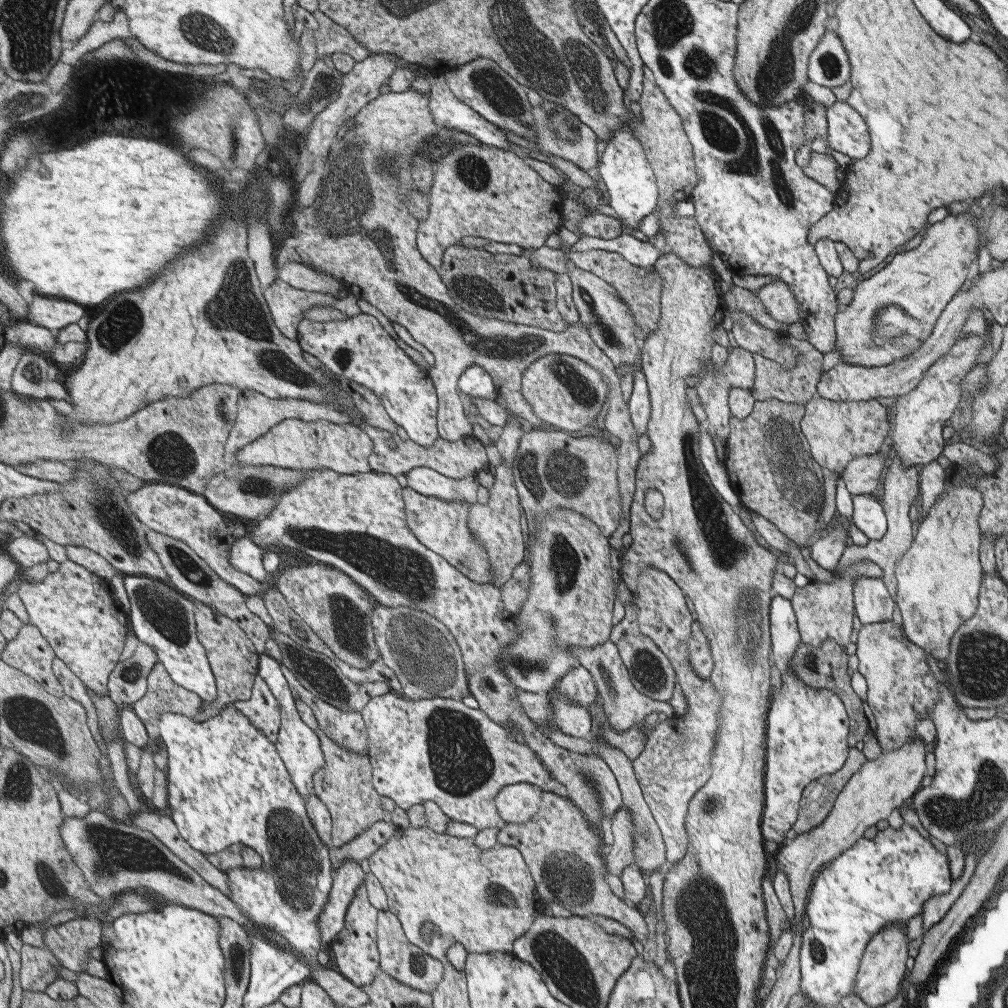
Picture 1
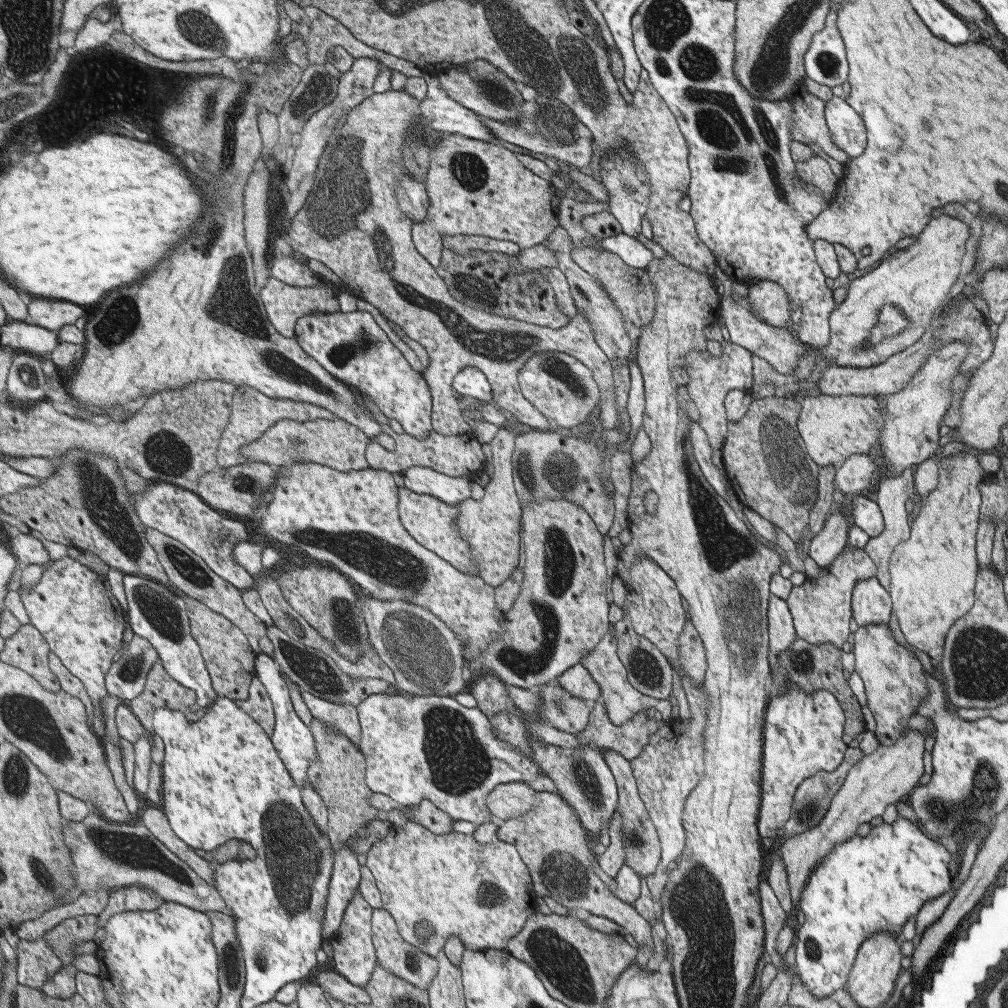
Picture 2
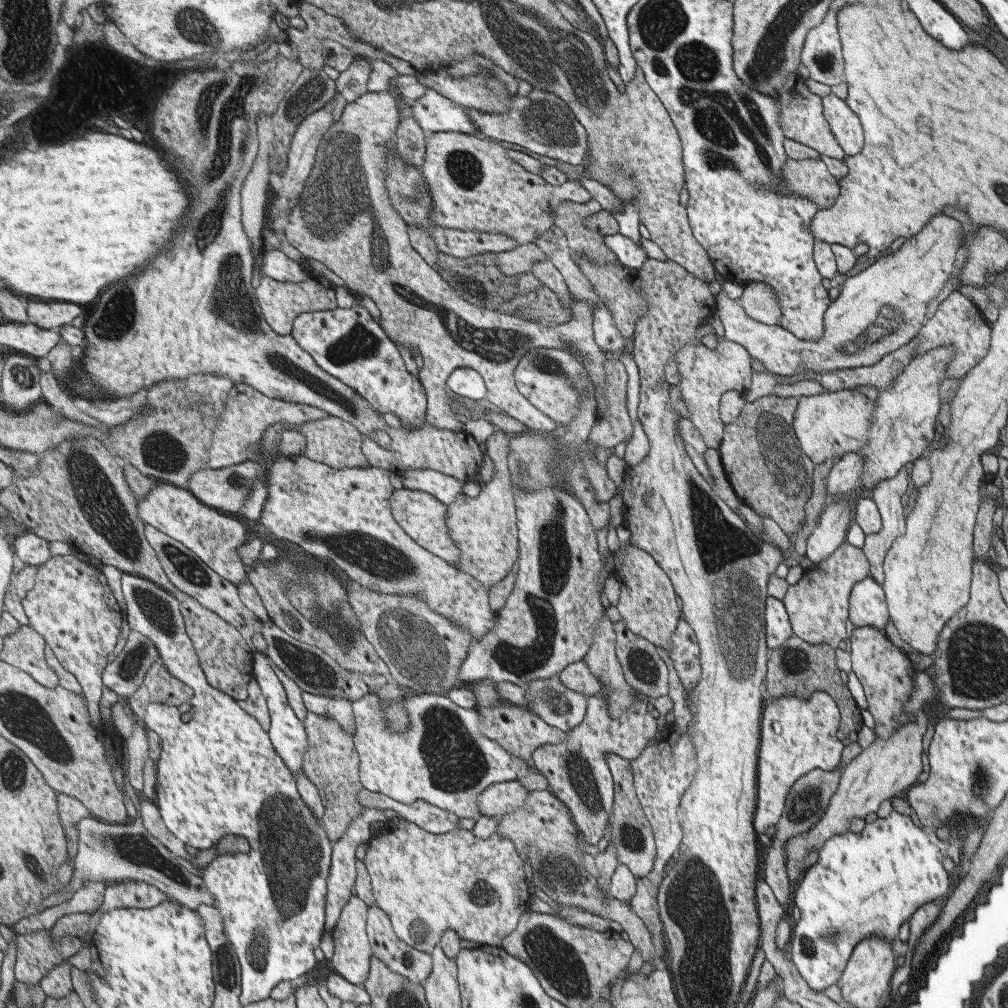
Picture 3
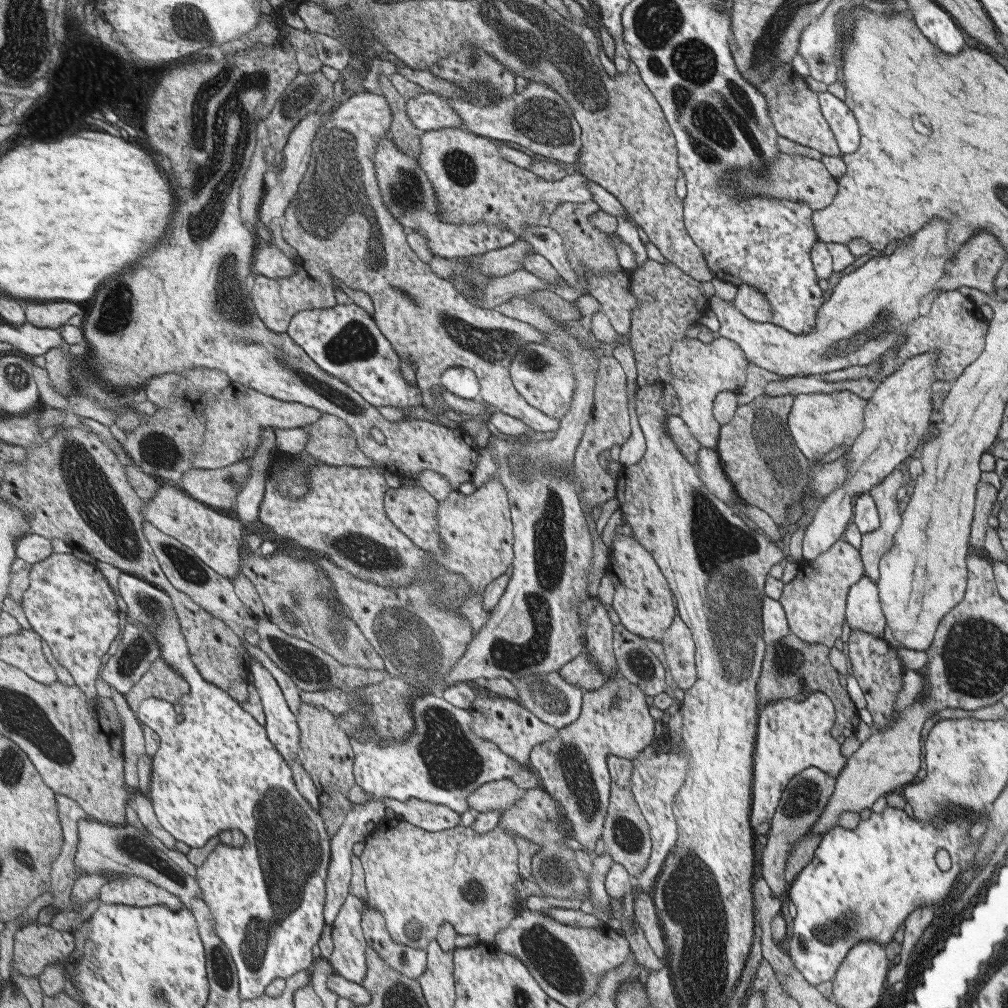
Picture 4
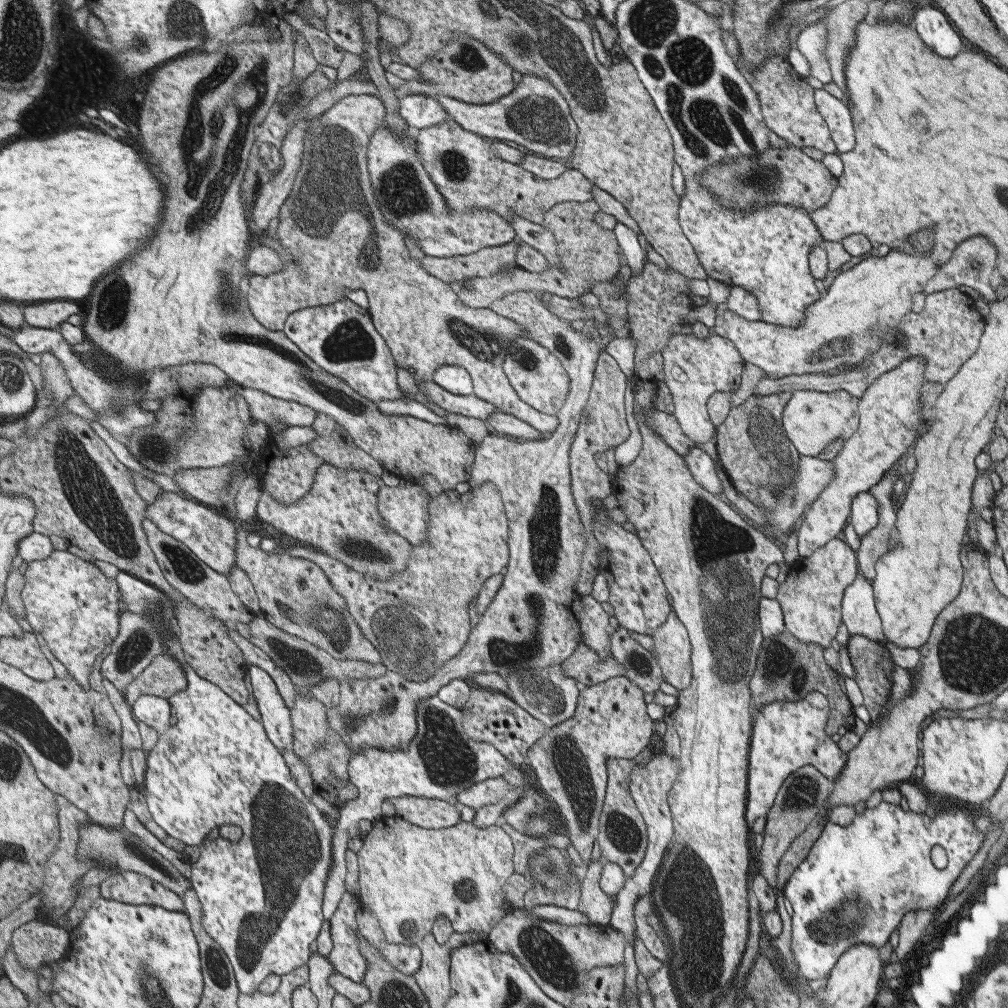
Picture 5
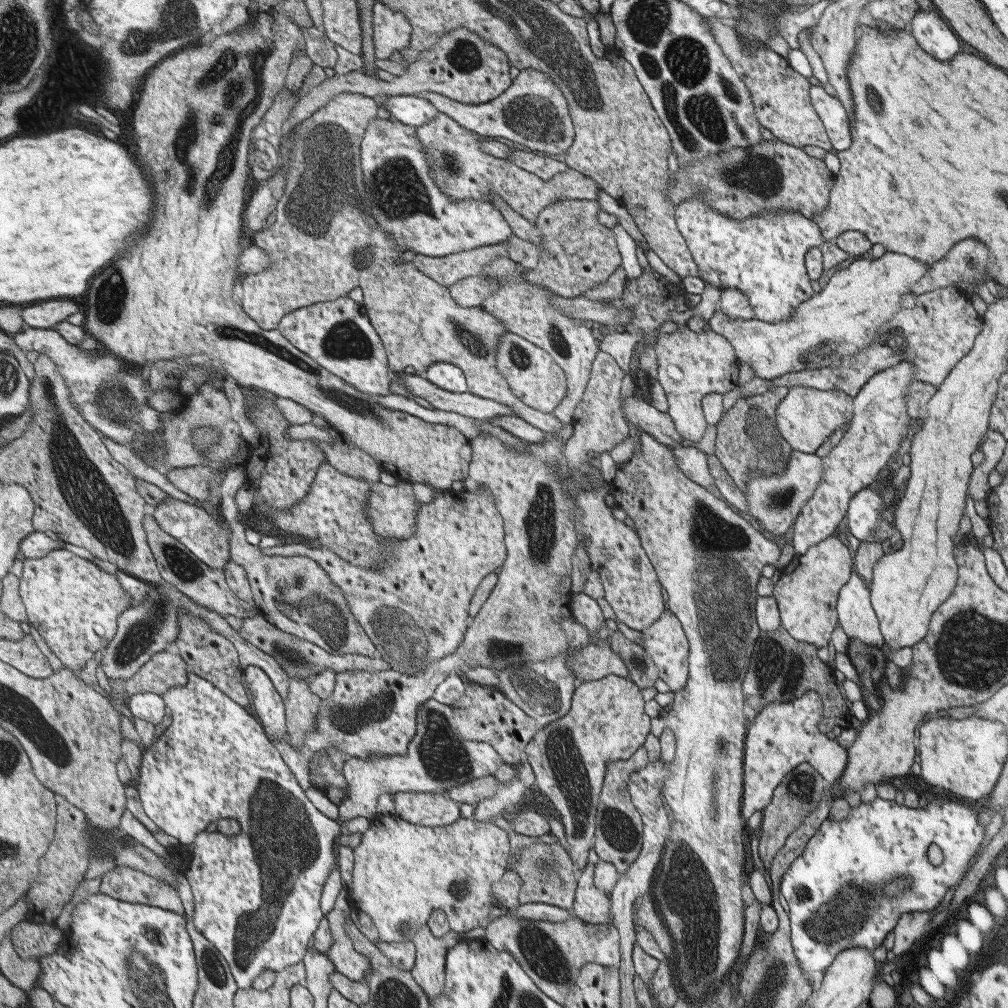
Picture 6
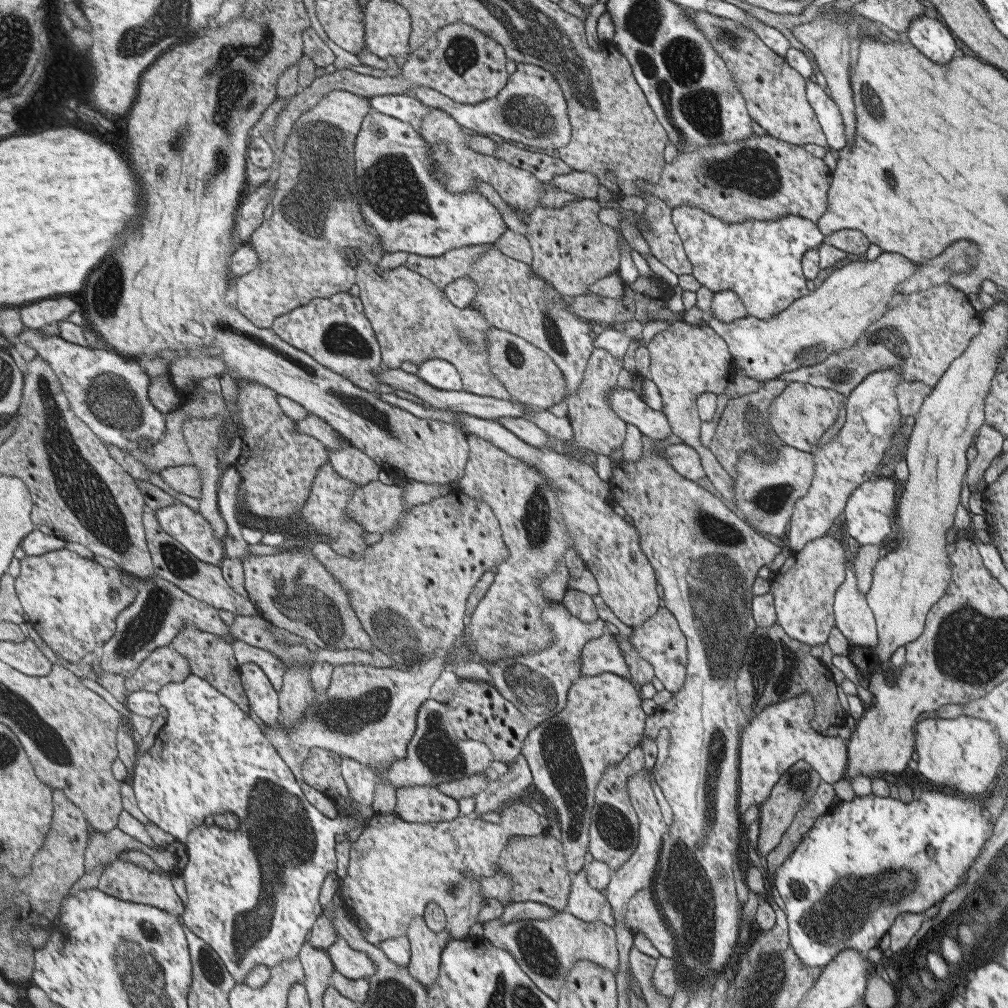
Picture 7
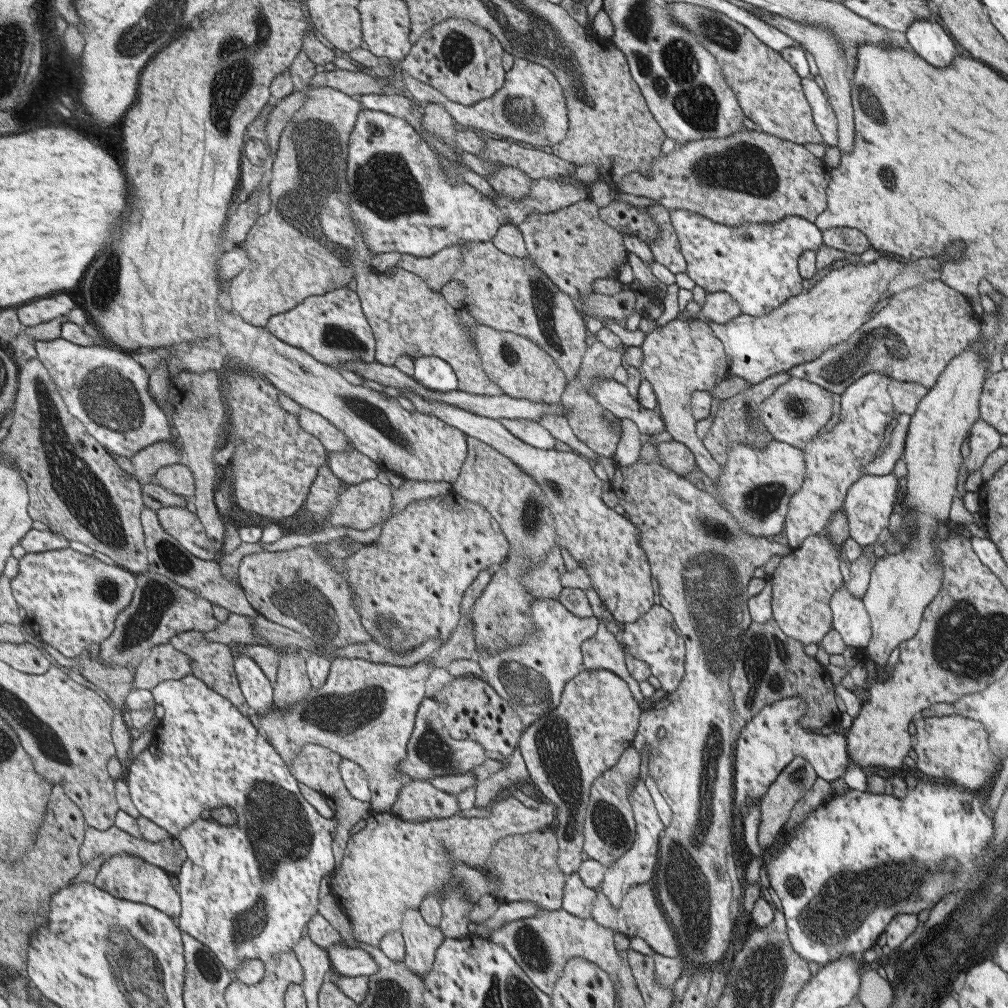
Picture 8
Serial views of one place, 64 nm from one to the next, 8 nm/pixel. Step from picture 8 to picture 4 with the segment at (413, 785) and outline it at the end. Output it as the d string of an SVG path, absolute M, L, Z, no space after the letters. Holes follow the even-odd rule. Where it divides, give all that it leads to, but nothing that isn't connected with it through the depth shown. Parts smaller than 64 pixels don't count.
M381 798L386 809L391 809L398 818L429 832L442 831L460 824L460 814L451 807L435 804L418 798L400 801Z

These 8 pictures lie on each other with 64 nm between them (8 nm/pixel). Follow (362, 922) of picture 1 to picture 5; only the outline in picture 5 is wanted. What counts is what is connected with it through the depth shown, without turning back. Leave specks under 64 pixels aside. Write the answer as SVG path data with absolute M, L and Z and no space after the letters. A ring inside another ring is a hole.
M347 891L337 910L330 920L334 947L327 957L336 973L351 978L355 983L362 983L367 964L360 952L355 916L357 910L361 910L360 902L356 900L355 894Z

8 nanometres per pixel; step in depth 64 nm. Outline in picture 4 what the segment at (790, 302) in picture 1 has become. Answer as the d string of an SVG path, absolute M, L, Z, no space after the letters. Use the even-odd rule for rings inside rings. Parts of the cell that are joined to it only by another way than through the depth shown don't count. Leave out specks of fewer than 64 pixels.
M740 285L735 290L735 297L731 302L749 320L764 323L774 316L770 302L762 296L761 290L751 286Z

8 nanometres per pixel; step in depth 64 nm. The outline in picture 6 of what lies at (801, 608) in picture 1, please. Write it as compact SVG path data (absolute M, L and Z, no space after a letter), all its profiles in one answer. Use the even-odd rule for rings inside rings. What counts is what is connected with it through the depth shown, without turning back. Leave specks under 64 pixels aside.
M829 536L806 552L796 555L783 567L779 579L773 585L773 598L777 601L781 627L798 642L813 646L827 646L829 634L835 628L835 598L841 586L852 574L853 553L836 537Z

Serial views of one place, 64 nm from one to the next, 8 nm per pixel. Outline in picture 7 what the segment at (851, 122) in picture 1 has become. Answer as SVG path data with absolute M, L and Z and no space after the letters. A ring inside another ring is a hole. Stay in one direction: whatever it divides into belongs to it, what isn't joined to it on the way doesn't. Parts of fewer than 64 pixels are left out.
M806 80L806 96L809 98L814 114L822 126L827 148L842 152L846 145L846 137L837 104L831 100L824 88L809 80Z

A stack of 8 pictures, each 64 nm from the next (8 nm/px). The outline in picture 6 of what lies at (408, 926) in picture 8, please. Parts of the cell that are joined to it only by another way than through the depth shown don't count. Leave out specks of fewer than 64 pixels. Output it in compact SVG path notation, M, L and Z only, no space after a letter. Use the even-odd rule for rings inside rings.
M419 925L419 931L409 938L415 946L417 956L414 967L409 971L414 980L418 982L423 992L433 999L443 987L443 969L445 953L449 947L453 947L457 941L469 939L483 939L484 928L477 927L463 934L449 932L435 937L426 925Z

